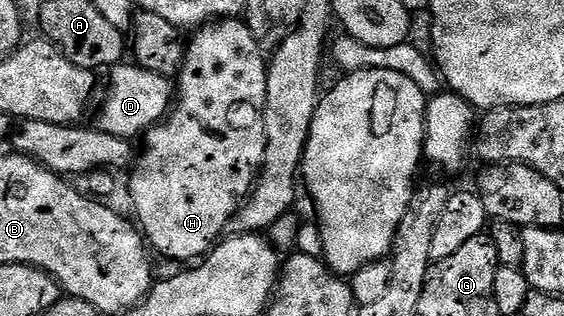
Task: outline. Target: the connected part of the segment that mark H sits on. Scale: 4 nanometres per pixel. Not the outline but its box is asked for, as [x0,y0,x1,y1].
[129,19,269,263]

